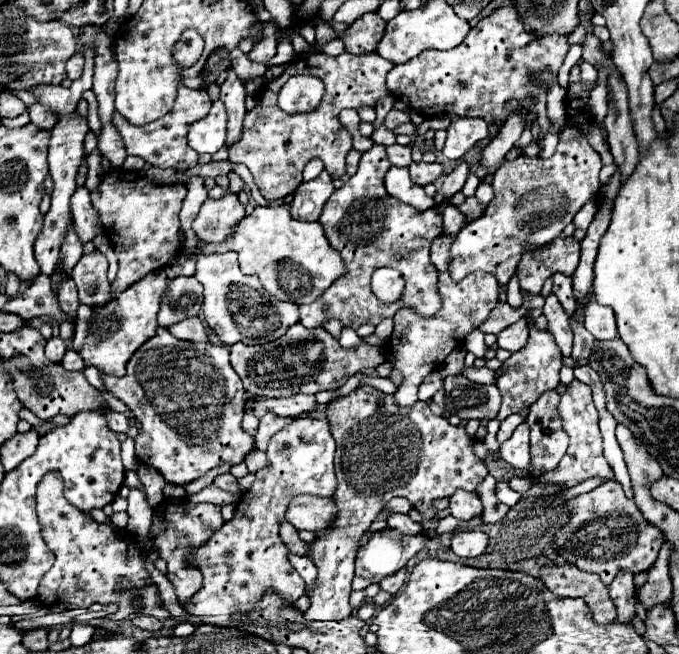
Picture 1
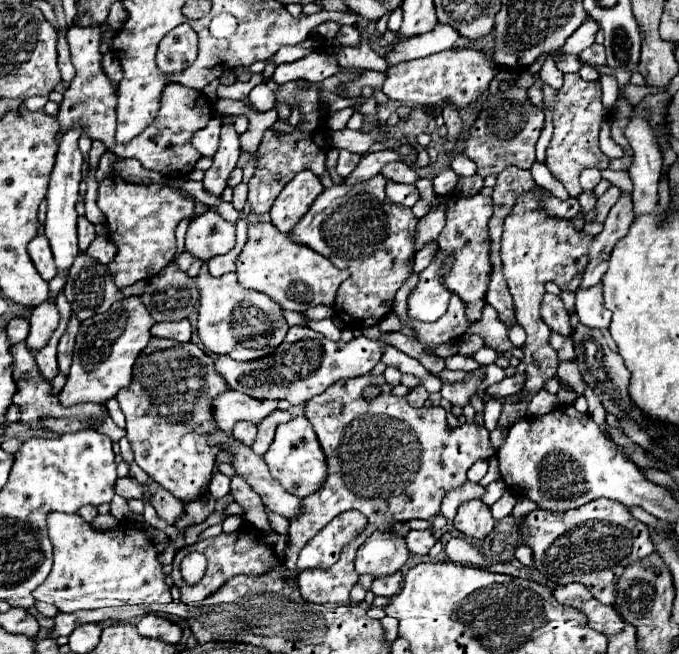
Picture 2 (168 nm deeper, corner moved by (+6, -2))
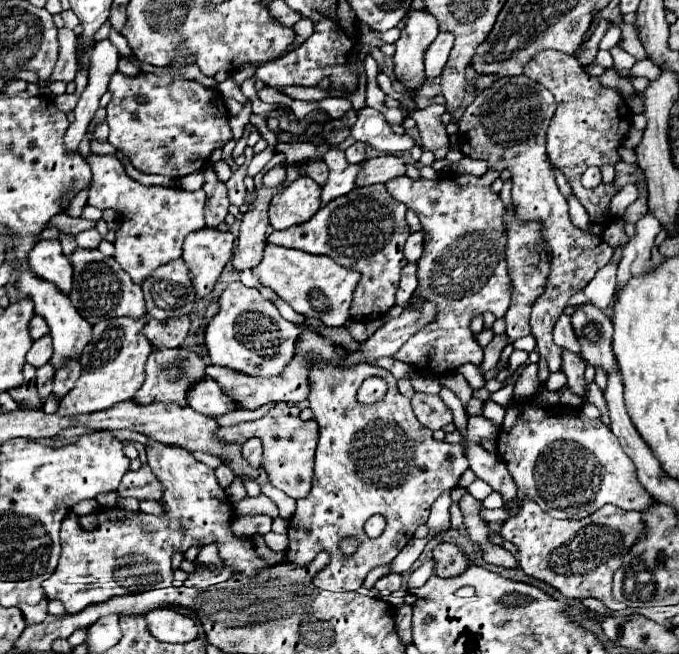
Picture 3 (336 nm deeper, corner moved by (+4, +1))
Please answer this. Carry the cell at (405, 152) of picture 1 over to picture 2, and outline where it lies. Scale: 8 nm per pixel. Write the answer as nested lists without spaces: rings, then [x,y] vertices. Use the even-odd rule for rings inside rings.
[[[378,150],[378,152],[370,152],[370,154],[364,154],[362,160],[358,162],[358,166],[354,168],[352,174],[348,174],[342,184],[358,184],[358,182],[364,182],[372,176],[376,176],[380,172],[380,168],[388,162],[394,162],[394,160],[404,160],[407,164],[413,163],[417,158],[417,155],[406,156],[402,158],[400,154],[392,152],[392,150]]]

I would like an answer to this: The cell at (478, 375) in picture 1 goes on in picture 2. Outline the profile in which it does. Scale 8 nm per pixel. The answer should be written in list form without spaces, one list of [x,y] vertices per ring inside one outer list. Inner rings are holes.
[[[518,372],[518,374],[514,374],[512,378],[504,378],[502,382],[492,384],[492,386],[486,390],[486,394],[498,396],[498,398],[506,398],[506,396],[512,396],[512,394],[520,392],[522,386],[524,386],[524,372]]]

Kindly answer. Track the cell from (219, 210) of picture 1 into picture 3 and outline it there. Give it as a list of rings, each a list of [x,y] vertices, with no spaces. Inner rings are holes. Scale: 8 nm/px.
[[[212,227],[198,229],[184,239],[182,259],[190,269],[198,297],[206,297],[214,289],[224,265],[232,259],[232,247],[234,235]]]

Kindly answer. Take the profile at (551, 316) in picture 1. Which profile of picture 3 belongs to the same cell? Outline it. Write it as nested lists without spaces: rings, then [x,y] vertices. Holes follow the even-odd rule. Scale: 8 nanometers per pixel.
[[[562,349],[562,371],[568,377],[568,387],[572,393],[576,395],[584,395],[586,391],[586,383],[584,383],[584,367],[586,363],[582,363],[582,357],[576,353],[570,353],[568,349]]]

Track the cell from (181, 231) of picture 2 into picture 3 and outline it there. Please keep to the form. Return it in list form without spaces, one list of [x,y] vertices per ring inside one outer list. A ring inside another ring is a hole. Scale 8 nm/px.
[[[182,257],[170,261],[168,265],[158,267],[142,283],[142,291],[144,291],[146,311],[154,319],[188,315],[196,301],[192,277]]]

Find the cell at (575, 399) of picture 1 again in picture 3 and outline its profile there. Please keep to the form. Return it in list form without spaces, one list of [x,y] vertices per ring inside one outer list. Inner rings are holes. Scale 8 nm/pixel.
[[[526,403],[510,405],[504,423],[500,425],[496,447],[500,459],[504,459],[514,483],[518,485],[518,499],[524,501],[526,497],[538,503],[554,519],[582,519],[594,513],[594,509],[600,509],[604,503],[612,503],[626,511],[646,511],[654,503],[636,479],[634,463],[622,451],[614,433],[600,419],[588,419],[580,409],[560,405],[556,409],[554,405],[538,409]]]

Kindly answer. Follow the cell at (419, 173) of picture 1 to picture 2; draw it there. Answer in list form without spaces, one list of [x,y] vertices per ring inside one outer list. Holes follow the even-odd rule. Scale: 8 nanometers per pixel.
[[[392,162],[392,164],[386,164],[380,174],[386,178],[386,180],[392,180],[392,182],[404,182],[404,184],[414,184],[418,180],[418,174],[412,166],[408,166],[406,162]]]

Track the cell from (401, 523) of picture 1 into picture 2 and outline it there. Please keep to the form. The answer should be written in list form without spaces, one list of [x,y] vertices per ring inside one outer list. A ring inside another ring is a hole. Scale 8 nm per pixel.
[[[410,530],[406,534],[406,542],[408,542],[408,550],[410,552],[414,552],[414,554],[428,554],[430,548],[436,544],[436,538],[428,530],[422,530],[422,532]]]

